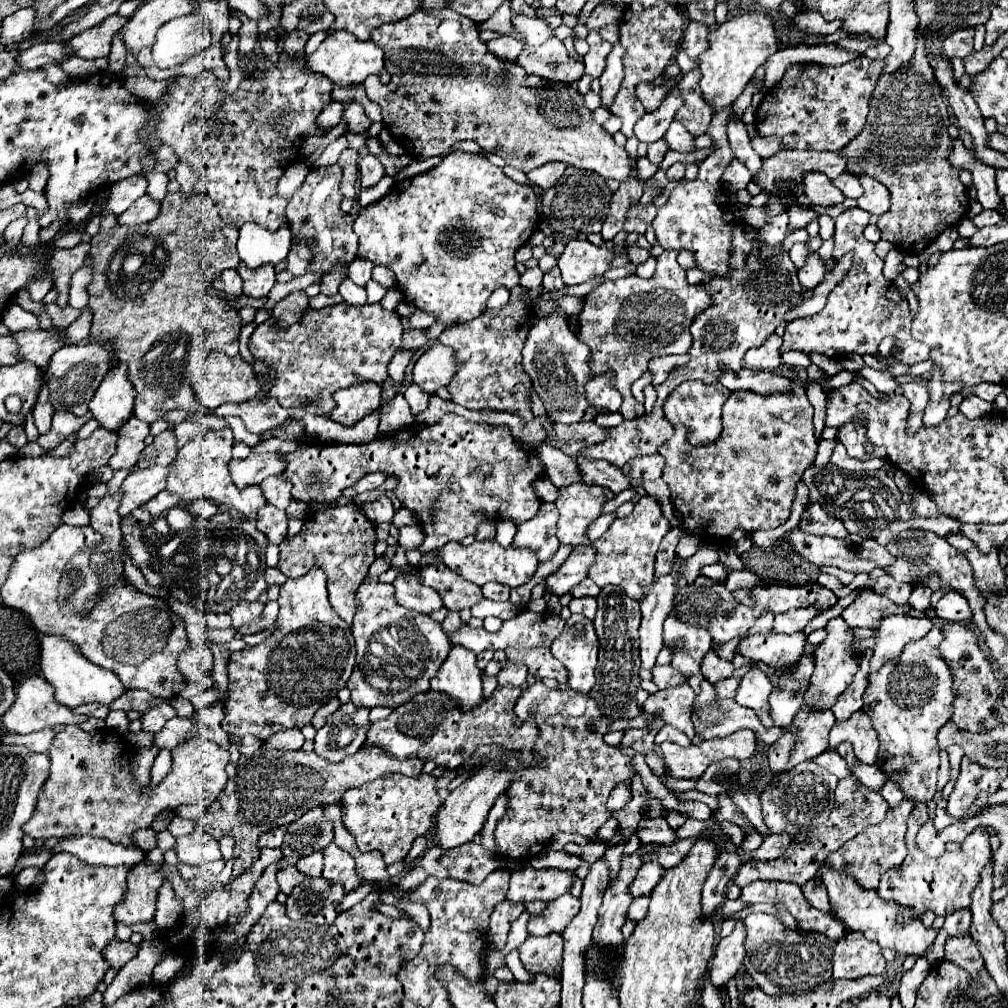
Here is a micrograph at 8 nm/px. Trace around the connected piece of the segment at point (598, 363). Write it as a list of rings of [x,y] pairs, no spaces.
[[[665,250],[656,261],[657,274],[651,280],[633,274],[595,286],[585,296],[579,314],[581,328],[577,336],[591,348],[591,372],[593,376],[607,372],[607,368],[615,372],[613,386],[623,394],[619,410],[623,418],[637,418],[645,412],[633,398],[631,384],[647,372],[647,362],[655,356],[685,354],[691,346],[691,322],[711,304],[703,286],[687,284],[685,270],[677,262],[677,251]]]

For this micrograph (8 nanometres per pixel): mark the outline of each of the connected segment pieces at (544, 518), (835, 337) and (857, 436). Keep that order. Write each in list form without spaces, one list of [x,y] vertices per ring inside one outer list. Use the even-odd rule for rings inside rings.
[[[543,502],[539,514],[535,514],[535,518],[523,522],[517,528],[513,546],[529,548],[531,552],[535,552],[539,560],[551,560],[559,548],[559,540],[555,534],[557,518],[559,518],[557,506]]]
[[[849,208],[841,216],[835,218],[835,234],[833,257],[841,257],[847,252],[854,253],[853,268],[847,272],[841,284],[833,288],[829,294],[827,306],[807,318],[799,318],[787,324],[785,334],[783,334],[783,344],[781,344],[781,354],[789,350],[801,350],[801,352],[817,352],[825,354],[829,358],[839,358],[845,354],[877,354],[879,342],[885,336],[895,336],[895,344],[901,352],[897,356],[899,362],[905,364],[917,364],[921,360],[929,358],[927,344],[913,340],[911,338],[911,314],[907,300],[899,294],[893,282],[885,280],[881,270],[883,270],[883,260],[875,254],[875,244],[863,238],[863,230],[869,224],[869,214],[861,208]],[[905,318],[907,328],[899,328],[899,320]]]
[[[843,424],[843,426],[839,428],[837,440],[845,444],[847,454],[849,454],[851,458],[869,460],[869,458],[883,458],[883,456],[885,456],[883,446],[875,446],[875,444],[867,442],[867,434],[865,434],[863,426]]]

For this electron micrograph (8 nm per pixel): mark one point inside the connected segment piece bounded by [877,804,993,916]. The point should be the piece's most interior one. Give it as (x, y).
(944, 884)

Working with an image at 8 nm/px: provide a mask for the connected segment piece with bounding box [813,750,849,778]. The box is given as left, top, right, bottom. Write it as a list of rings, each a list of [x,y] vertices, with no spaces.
[[[825,750],[819,758],[813,758],[813,762],[827,768],[837,778],[847,778],[849,776],[849,768],[847,768],[845,760],[835,750]]]

